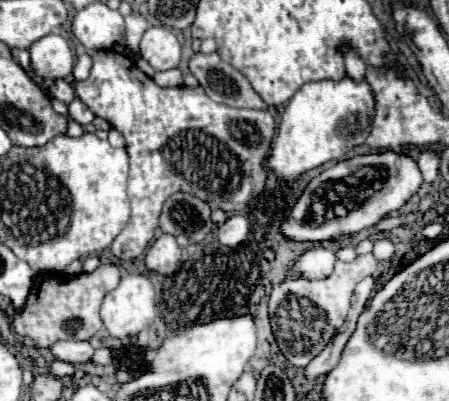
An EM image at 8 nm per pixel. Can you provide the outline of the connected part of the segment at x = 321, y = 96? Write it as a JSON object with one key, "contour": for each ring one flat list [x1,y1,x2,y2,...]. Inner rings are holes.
{"contour":[[348,74,338,82,318,80,304,84,290,98,282,114,272,152,264,166,268,170,274,170,278,178,290,180,330,160,342,160,348,150,364,144,368,138,374,106,376,102,370,84,366,80,356,82]]}

